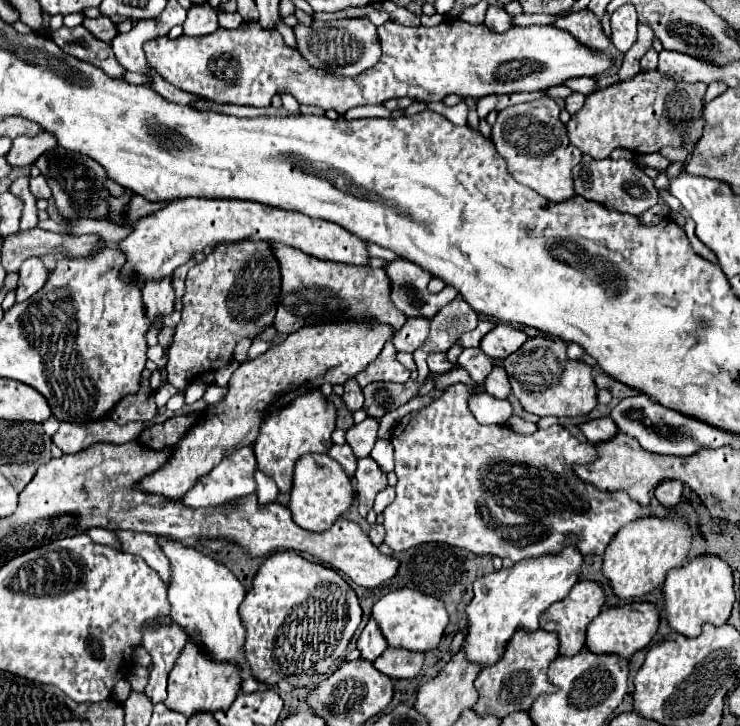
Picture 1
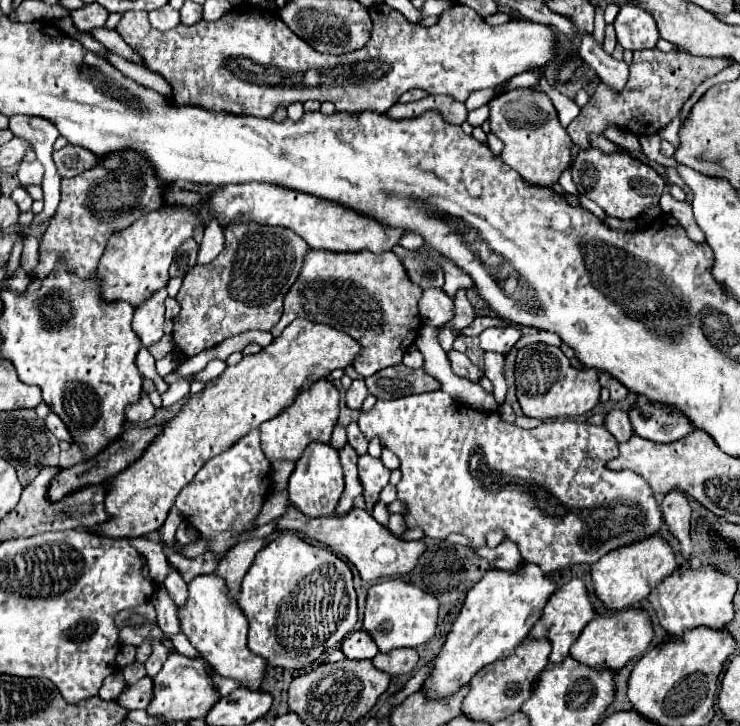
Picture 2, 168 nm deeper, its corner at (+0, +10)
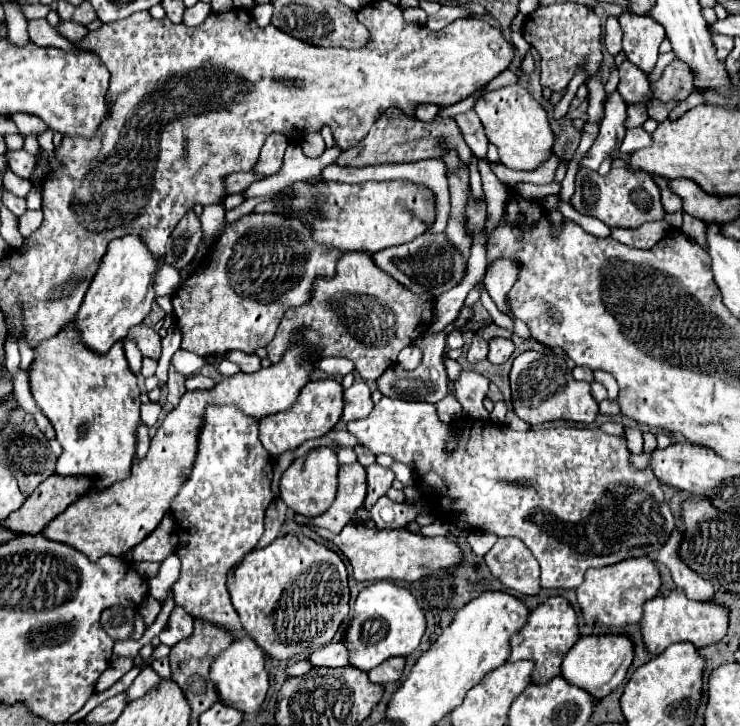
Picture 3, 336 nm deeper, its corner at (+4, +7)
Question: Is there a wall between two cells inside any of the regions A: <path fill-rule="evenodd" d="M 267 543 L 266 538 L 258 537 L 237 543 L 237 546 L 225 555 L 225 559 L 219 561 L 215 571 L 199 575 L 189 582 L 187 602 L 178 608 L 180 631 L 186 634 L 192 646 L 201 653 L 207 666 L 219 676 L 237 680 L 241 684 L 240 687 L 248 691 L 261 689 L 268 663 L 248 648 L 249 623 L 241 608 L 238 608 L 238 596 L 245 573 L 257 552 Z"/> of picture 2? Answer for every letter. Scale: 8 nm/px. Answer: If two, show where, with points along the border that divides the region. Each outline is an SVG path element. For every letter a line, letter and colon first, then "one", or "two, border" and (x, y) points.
A: two, border (211, 573), (217, 575), (224, 582), (227, 596), (237, 603)

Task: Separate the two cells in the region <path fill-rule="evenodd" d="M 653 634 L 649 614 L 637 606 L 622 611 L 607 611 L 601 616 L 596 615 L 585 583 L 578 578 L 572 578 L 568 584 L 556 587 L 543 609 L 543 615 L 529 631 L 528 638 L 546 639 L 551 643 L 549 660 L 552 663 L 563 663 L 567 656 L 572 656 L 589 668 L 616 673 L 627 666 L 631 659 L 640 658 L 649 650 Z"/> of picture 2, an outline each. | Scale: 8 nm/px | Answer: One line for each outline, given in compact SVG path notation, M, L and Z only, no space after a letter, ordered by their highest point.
M572 578L568 584L556 587L545 609L543 609L543 615L529 631L528 638L548 640L548 643L551 643L552 646L549 660L552 663L560 664L567 659L567 656L570 656L572 644L579 639L581 632L585 629L585 625L591 622L593 617L596 617L596 614L587 594L585 583L578 580L578 578Z
M631 607L622 611L607 611L601 616L596 615L585 625L579 639L575 640L570 649L570 656L580 664L586 664L597 671L609 670L613 673L627 666L631 659L640 658L653 640L652 623L647 611Z

